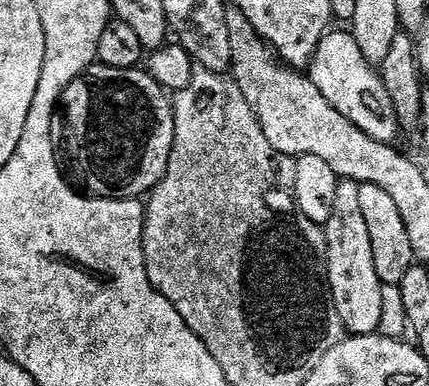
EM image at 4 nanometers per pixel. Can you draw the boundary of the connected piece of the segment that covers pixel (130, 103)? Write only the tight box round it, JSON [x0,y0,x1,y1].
[61,64,175,198]

